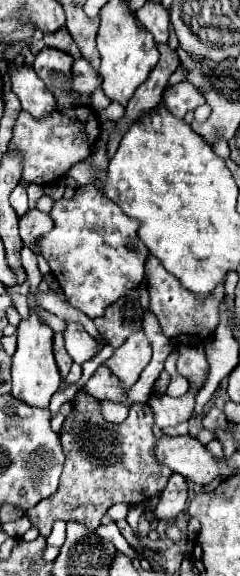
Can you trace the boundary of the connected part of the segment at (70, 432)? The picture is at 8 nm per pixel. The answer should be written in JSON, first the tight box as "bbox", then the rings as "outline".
{"bbox":[25,390,171,536],"outline":[[[79,390],[73,398],[73,410],[65,418],[61,434],[59,434],[61,444],[63,444],[63,452],[67,456],[59,490],[53,496],[49,496],[47,500],[41,500],[37,506],[33,506],[25,512],[31,518],[33,526],[37,526],[43,536],[49,536],[55,520],[65,520],[65,522],[77,520],[93,530],[101,524],[101,518],[109,506],[119,504],[119,502],[127,504],[127,506],[137,506],[141,502],[155,502],[167,486],[171,470],[167,466],[159,466],[153,456],[153,444],[155,444],[153,426],[155,426],[155,422],[153,422],[153,412],[149,410],[149,406],[147,404],[133,404],[127,420],[117,426],[113,426],[111,422],[105,422],[101,418],[99,406],[101,406],[101,402],[97,402],[95,398],[85,394],[85,390]]]}

